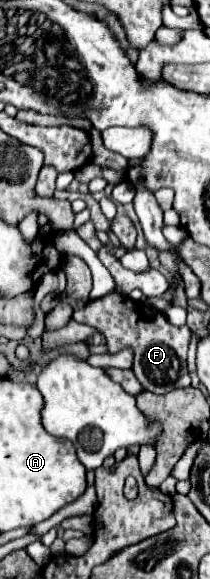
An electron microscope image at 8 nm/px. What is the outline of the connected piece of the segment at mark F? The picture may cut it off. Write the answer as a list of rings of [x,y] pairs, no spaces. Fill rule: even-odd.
[[[113,290],[101,298],[87,302],[81,308],[81,320],[95,326],[107,340],[109,354],[117,354],[123,348],[133,350],[133,374],[141,386],[153,394],[167,394],[175,388],[189,388],[191,378],[187,374],[187,346],[191,330],[187,326],[173,326],[163,312],[153,312],[147,304],[129,304],[121,292]]]

